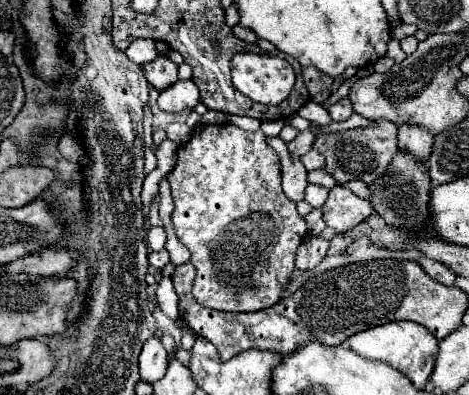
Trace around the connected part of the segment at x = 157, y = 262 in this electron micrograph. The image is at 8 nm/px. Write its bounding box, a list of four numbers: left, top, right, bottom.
[148,250,170,268]

